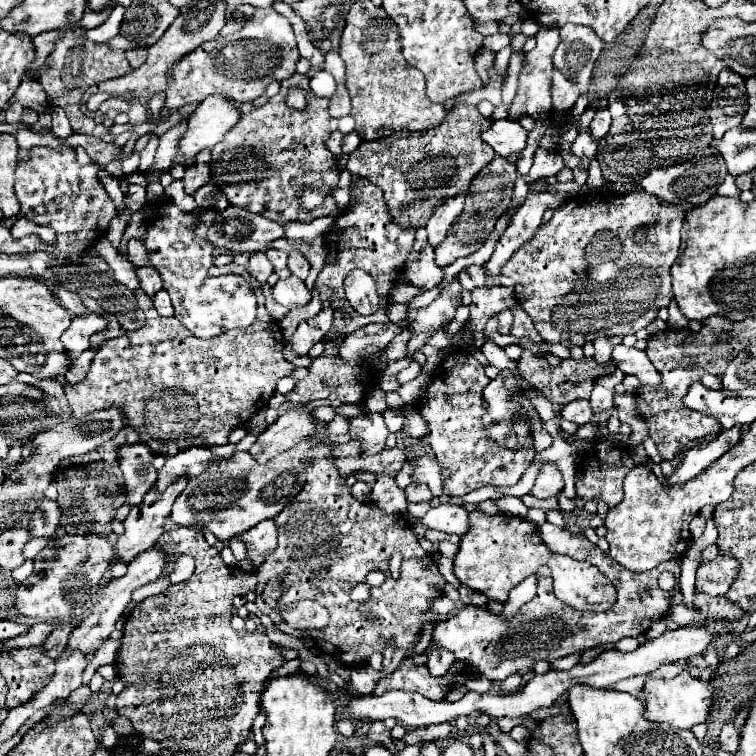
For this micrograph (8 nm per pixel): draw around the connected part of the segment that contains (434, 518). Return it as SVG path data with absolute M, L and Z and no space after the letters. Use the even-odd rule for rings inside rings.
M439 505L435 509L429 509L425 517L421 517L421 523L429 529L445 531L445 533L455 533L463 535L469 527L467 523L467 511L459 505Z

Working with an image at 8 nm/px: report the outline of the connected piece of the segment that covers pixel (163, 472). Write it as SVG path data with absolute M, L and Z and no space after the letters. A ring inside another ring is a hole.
M195 446L168 457L164 466L158 470L155 484L158 492L164 492L168 485L184 475L188 479L198 477L207 469L212 457L210 448Z

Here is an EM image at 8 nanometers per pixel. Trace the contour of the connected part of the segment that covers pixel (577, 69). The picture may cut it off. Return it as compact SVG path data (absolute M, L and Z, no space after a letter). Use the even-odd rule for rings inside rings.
M563 25L559 27L561 43L553 53L553 67L559 69L569 81L573 81L581 93L587 91L593 63L597 61L603 41L593 29L585 25Z

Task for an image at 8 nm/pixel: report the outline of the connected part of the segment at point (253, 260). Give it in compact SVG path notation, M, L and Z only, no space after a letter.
M257 251L257 253L249 255L247 269L249 269L249 275L255 277L259 283L265 283L267 277L273 273L273 265L269 263L269 259L265 257L263 251Z

